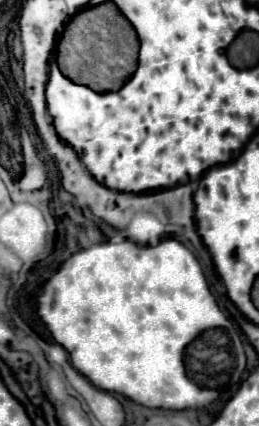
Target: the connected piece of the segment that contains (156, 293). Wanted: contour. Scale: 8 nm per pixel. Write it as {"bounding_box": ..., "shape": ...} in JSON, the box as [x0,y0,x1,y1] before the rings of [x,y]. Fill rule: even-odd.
{"bounding_box":[36,238,234,410],"shape":[[[174,238],[162,240],[158,246],[102,242],[80,250],[44,284],[36,304],[38,316],[46,322],[54,340],[68,350],[74,368],[94,386],[124,394],[142,406],[164,410],[206,408],[218,400],[218,392],[206,392],[186,376],[184,350],[200,332],[214,326],[234,326],[234,321],[216,304],[200,262],[182,242]]]}

